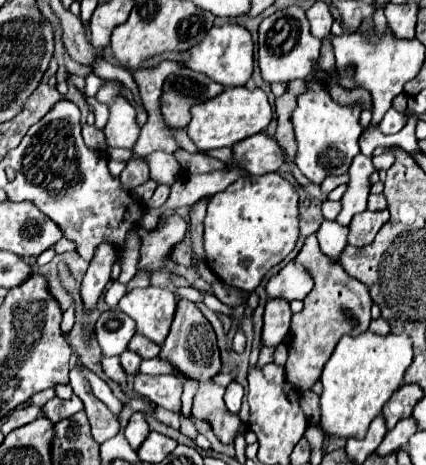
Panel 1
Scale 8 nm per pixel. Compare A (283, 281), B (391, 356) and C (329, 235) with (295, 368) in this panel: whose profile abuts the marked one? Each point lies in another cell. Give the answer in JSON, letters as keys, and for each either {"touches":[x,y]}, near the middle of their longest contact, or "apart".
{"A":{"touches":[310,277]},"B":{"touches":[336,346]},"C":{"touches":[321,249]}}

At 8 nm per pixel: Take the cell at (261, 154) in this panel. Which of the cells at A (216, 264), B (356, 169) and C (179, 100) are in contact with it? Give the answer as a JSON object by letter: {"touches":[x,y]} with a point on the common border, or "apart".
{"A":{"touches":[265,173]},"B":"apart","C":"apart"}

